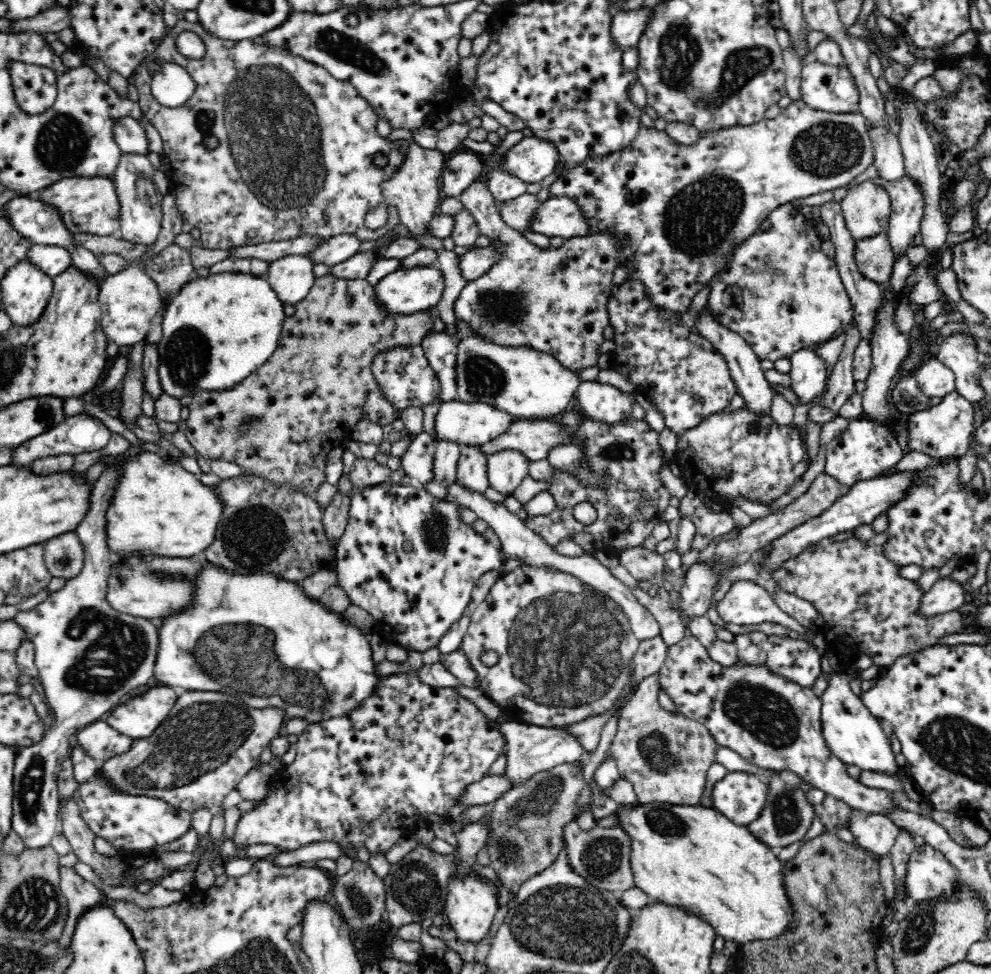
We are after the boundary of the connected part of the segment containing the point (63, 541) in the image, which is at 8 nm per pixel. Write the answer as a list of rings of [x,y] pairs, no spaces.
[[[66,532],[43,543],[45,565],[56,578],[70,580],[80,574],[85,561],[84,549],[75,532]]]

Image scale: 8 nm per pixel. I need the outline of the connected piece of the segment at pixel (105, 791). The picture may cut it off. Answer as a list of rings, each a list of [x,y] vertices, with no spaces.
[[[99,769],[92,778],[78,785],[72,799],[78,804],[81,818],[86,820],[89,830],[96,837],[106,839],[123,855],[144,850],[155,853],[160,847],[182,838],[192,827],[190,813],[159,798],[122,794],[99,774]]]

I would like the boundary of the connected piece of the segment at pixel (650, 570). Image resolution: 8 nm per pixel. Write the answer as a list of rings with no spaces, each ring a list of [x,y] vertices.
[[[632,547],[616,554],[619,562],[638,581],[648,580],[666,569],[663,555],[642,547]]]

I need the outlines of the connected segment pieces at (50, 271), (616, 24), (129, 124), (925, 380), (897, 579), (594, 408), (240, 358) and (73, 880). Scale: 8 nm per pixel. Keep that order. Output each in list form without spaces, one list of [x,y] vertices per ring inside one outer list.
[[[33,244],[27,254],[33,264],[44,274],[54,278],[72,266],[71,254],[62,246]]]
[[[639,7],[629,11],[618,11],[610,24],[610,35],[620,44],[622,52],[636,46],[642,32],[646,30],[652,16],[652,8]]]
[[[125,117],[118,120],[114,126],[114,139],[123,153],[126,154],[150,154],[148,139],[146,139],[145,128],[136,120]]]
[[[938,358],[929,359],[915,371],[918,388],[926,397],[943,399],[955,392],[955,375]]]
[[[841,535],[834,537],[826,537],[822,541],[818,541],[816,545],[810,545],[808,549],[804,550],[802,554],[794,558],[789,558],[784,561],[770,576],[770,578],[776,581],[776,584],[786,592],[796,595],[798,598],[803,598],[809,601],[814,606],[814,609],[818,611],[818,614],[824,619],[823,628],[818,628],[817,633],[828,634],[832,632],[834,638],[830,640],[829,650],[833,655],[836,655],[841,668],[845,668],[850,664],[850,661],[859,654],[866,654],[872,658],[873,664],[878,665],[882,669],[886,669],[896,662],[896,658],[902,656],[908,656],[913,652],[918,652],[918,650],[926,650],[930,646],[940,645],[940,640],[948,634],[962,634],[968,629],[968,615],[965,610],[952,610],[949,614],[936,614],[927,617],[922,617],[919,614],[921,610],[922,596],[924,596],[924,589],[920,587],[917,580],[909,580],[900,576],[901,566],[888,561],[888,557],[884,555],[884,549],[882,545],[871,545],[867,542],[861,542],[858,538],[852,535]]]
[[[595,380],[580,384],[574,404],[591,420],[616,424],[631,417],[633,402],[629,394]]]
[[[210,273],[207,277],[192,278],[188,281],[174,296],[166,306],[162,320],[162,340],[157,345],[159,353],[159,376],[165,394],[176,399],[190,396],[194,397],[200,392],[224,391],[238,386],[246,377],[253,374],[259,367],[262,367],[278,349],[281,340],[282,327],[285,322],[284,303],[278,298],[278,294],[272,290],[265,276],[254,276],[253,274],[244,273]]]
[[[60,866],[59,872],[61,890],[68,901],[68,918],[66,918],[62,936],[62,939],[68,944],[78,917],[81,917],[85,910],[106,900],[101,896],[101,891],[92,882],[78,876],[74,868]]]

